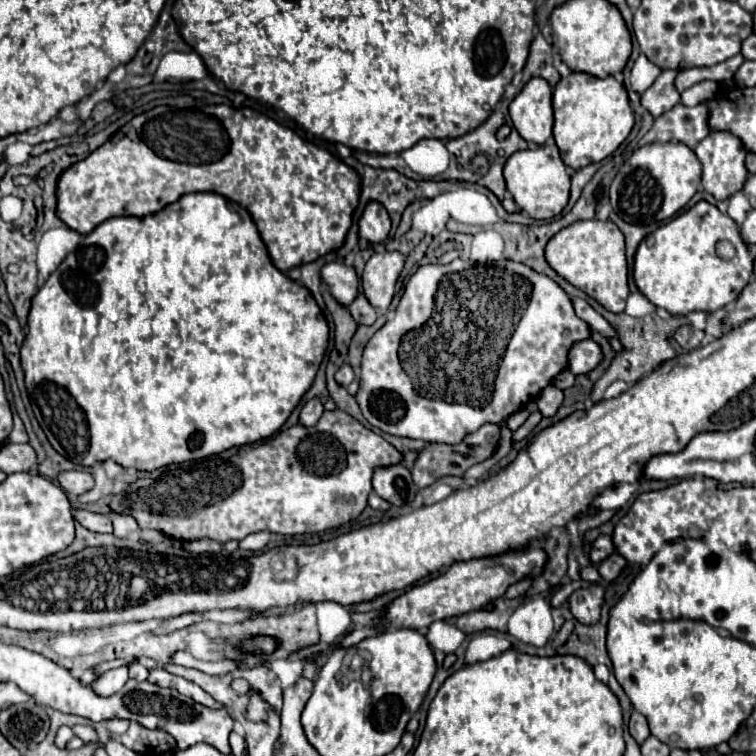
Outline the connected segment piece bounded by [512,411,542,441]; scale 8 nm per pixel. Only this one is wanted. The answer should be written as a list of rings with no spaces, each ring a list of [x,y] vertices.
[[[532,411],[532,413],[530,413],[530,417],[526,419],[526,423],[524,423],[516,433],[514,433],[514,437],[512,437],[512,439],[514,439],[514,441],[524,439],[524,437],[526,437],[526,435],[528,435],[528,433],[530,433],[530,431],[540,423],[540,421],[542,421],[542,413],[540,413],[540,411]]]

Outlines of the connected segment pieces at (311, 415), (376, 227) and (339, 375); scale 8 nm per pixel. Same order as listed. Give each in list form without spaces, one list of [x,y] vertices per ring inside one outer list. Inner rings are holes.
[[[316,397],[316,399],[310,399],[304,407],[302,407],[302,411],[300,411],[300,423],[304,425],[304,427],[312,427],[314,423],[318,423],[318,419],[322,417],[322,413],[324,413],[324,407],[322,407],[322,401]]]
[[[368,203],[362,219],[360,219],[360,237],[378,245],[390,233],[390,217],[380,203]]]
[[[344,365],[344,367],[340,367],[340,369],[336,371],[336,383],[338,383],[340,387],[348,387],[352,381],[354,381],[354,371],[352,371],[350,365]]]

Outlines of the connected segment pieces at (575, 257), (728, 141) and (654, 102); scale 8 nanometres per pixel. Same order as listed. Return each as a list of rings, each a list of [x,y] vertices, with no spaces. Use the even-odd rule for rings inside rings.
[[[578,221],[554,235],[546,245],[550,267],[568,283],[596,299],[612,313],[622,313],[628,299],[628,261],[622,231],[612,221]]]
[[[712,131],[704,141],[698,143],[694,153],[702,163],[704,191],[708,191],[716,201],[724,201],[724,199],[732,197],[734,193],[738,193],[742,189],[742,185],[744,185],[744,181],[748,177],[748,171],[744,167],[746,149],[744,149],[744,145],[742,145],[742,141],[738,137],[734,137],[732,133]]]
[[[666,69],[660,73],[660,77],[654,81],[652,87],[648,87],[642,93],[642,105],[650,111],[652,117],[664,115],[680,101],[680,93],[674,89],[674,77],[678,71]]]

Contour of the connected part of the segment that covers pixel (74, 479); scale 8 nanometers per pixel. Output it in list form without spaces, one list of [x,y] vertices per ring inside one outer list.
[[[62,471],[58,475],[60,487],[68,495],[82,495],[94,487],[94,477],[88,471]]]

